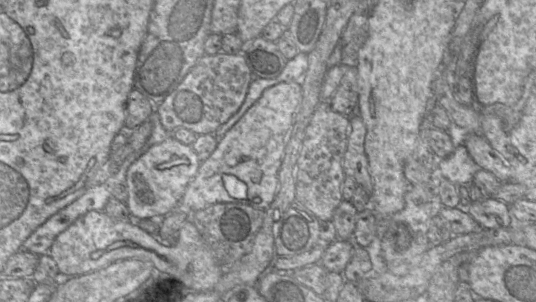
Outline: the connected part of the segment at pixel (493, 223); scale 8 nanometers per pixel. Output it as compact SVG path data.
M494 197L473 202L470 206L459 203L456 208L469 213L485 229L509 229L515 223L510 205Z

